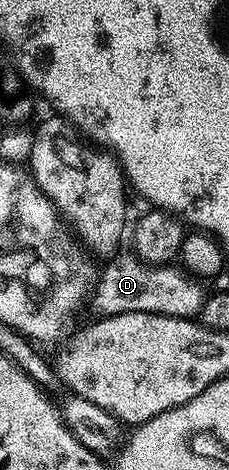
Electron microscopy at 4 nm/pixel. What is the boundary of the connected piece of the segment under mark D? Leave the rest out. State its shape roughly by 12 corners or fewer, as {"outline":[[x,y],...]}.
{"outline":[[110,259],[91,296],[98,317],[192,319],[205,299],[184,271]]}

